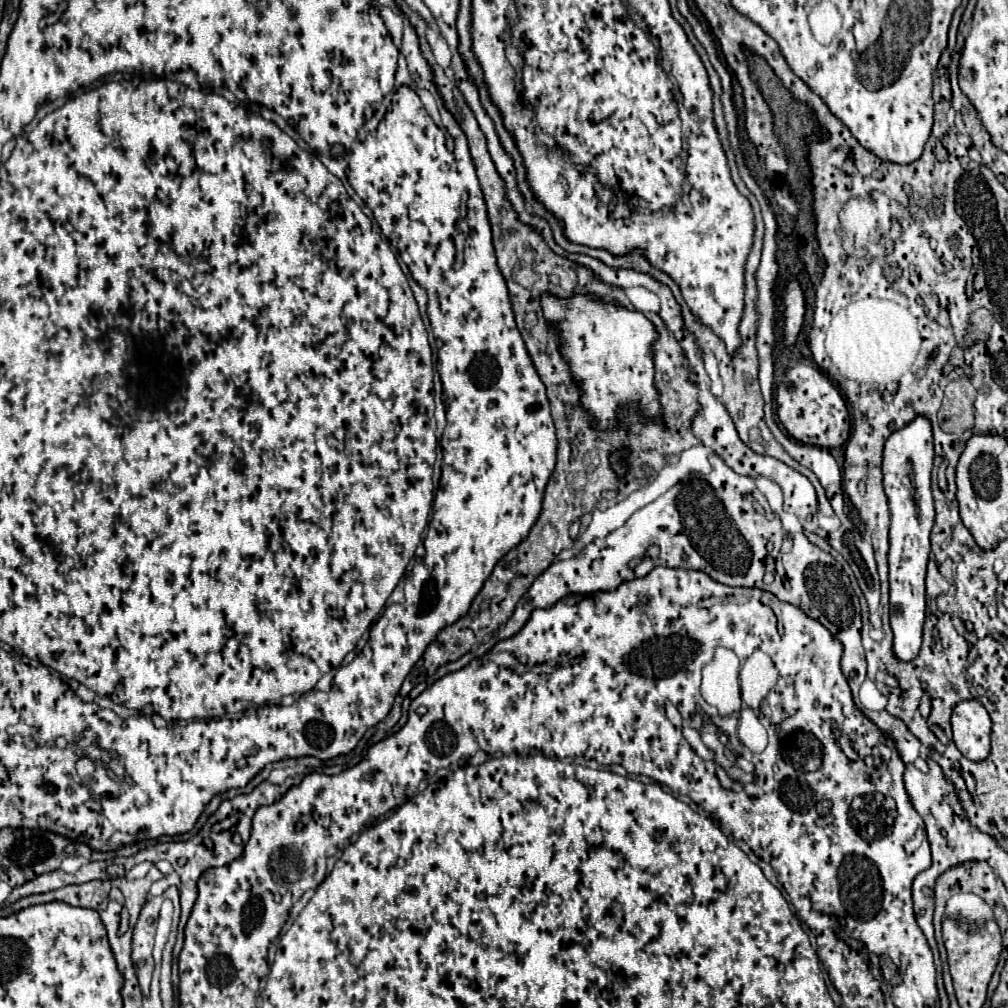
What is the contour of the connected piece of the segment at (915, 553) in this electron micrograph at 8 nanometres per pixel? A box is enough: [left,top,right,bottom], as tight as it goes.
[883,417,934,663]

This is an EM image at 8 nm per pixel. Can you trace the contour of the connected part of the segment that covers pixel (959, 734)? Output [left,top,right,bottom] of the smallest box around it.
[952,699,990,761]

